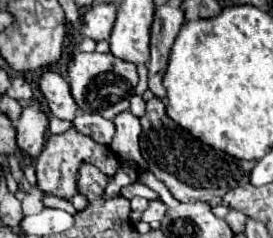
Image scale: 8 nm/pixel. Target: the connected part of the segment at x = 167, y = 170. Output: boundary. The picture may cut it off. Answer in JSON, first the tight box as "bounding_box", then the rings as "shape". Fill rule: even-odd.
{"bounding_box":[140,98,254,202],"shape":[[[158,98],[146,102],[146,114],[140,118],[142,136],[140,136],[140,152],[148,162],[150,170],[158,180],[170,190],[170,194],[180,202],[212,202],[214,198],[222,198],[234,186],[240,186],[250,180],[250,172],[254,168],[252,162],[238,160],[230,154],[222,154],[208,144],[192,138],[184,128],[176,126],[168,114],[164,104]]]}

